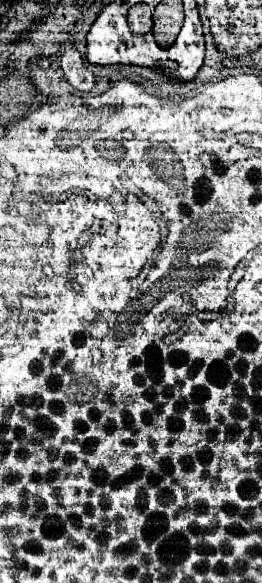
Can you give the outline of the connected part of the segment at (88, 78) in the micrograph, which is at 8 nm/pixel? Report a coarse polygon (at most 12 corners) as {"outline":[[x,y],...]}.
{"outline":[[77,49],[61,55],[65,79],[79,91],[91,91],[95,75]]}

